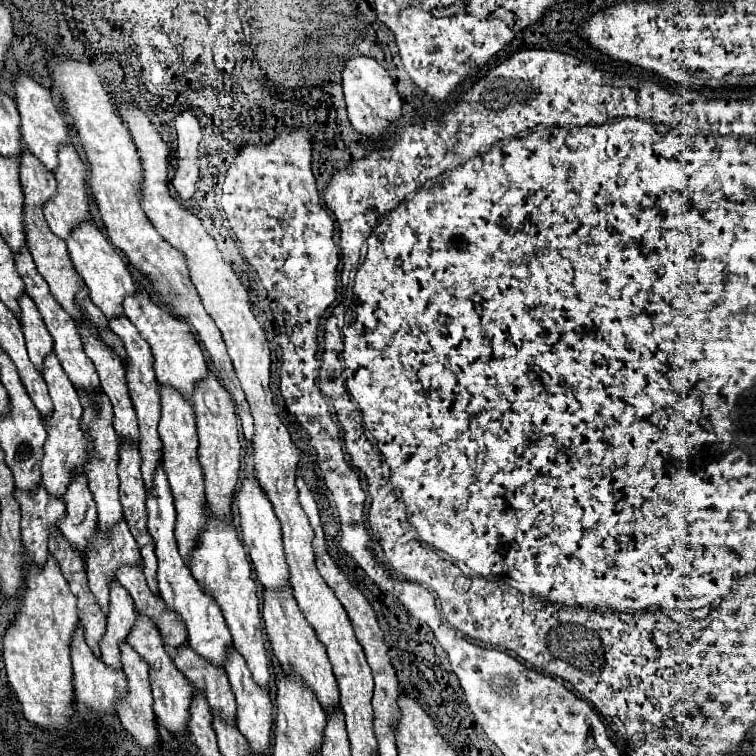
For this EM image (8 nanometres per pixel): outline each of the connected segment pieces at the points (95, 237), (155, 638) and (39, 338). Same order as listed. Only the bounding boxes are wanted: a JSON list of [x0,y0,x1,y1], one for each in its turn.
[[67,222,137,320],[127,616,193,736],[19,294,53,372]]

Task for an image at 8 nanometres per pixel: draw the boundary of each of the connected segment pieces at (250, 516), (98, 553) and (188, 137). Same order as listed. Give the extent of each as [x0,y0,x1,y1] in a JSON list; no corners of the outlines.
[[237,480,289,592],[87,524,141,614],[173,112,203,200]]

